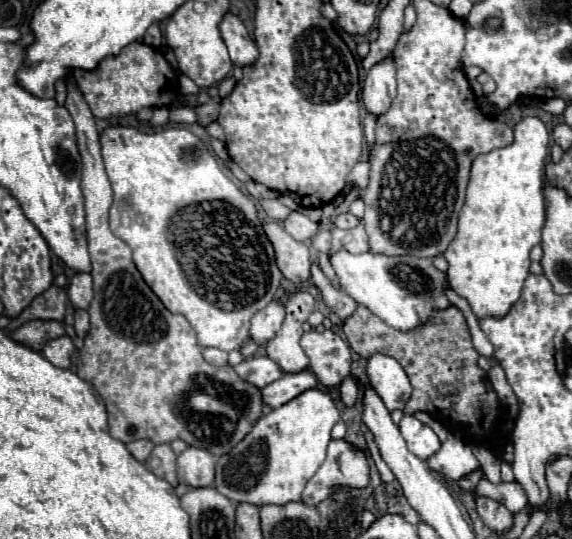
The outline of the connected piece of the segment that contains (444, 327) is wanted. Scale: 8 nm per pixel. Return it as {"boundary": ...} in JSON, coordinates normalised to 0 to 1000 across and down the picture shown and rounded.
{"boundary":[[[626,564],[619,583],[601,594],[598,612],[612,646],[633,664],[678,657],[699,672],[720,712],[720,735],[706,764],[748,764],[787,798],[811,798],[801,805],[822,824],[867,820],[867,805],[874,801],[874,742],[853,709],[853,694],[832,672],[839,657],[825,642],[815,590],[797,568],[759,575],[738,605],[706,616],[675,605],[640,568]]]}

